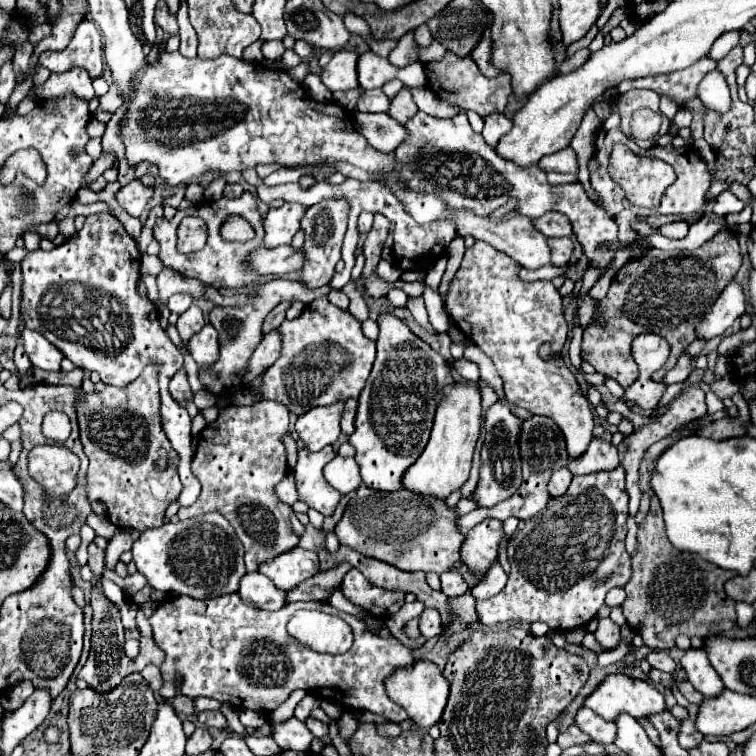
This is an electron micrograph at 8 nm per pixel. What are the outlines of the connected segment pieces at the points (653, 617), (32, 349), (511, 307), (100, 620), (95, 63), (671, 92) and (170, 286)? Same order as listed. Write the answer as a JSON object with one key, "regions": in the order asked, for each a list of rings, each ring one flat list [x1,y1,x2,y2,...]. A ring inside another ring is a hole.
{"regions":[[[658,500,650,502,650,512,638,526,636,538,638,548,632,556,634,576,624,588,626,600,622,604,622,612,626,616,626,624,642,636,644,646,666,650,674,648,674,638,680,632,690,638,706,638,710,634,726,632,736,624,736,602,724,596,724,582,734,578,736,572,716,568,712,562,702,560,698,554,680,552,674,548,666,536]],[[26,328,22,332,22,344,24,344,24,350,26,350,32,366,48,370,48,372,60,370,60,362,62,362,64,354,54,344,50,344,40,332]],[[476,242,472,248,466,250,466,254,462,258,462,266,458,268,458,272,450,284,450,292,444,300,444,308,450,314,456,328,460,328,466,334,466,338,470,338,494,362,500,378,504,380,506,400,516,406,526,408,532,414,552,418,560,426,560,430,566,438,570,460,580,458,592,440,594,414,592,414,590,402,582,394,574,374,562,362,562,346,566,342,568,328,566,328,564,310,562,310,562,296,558,294,554,284,548,280,530,282,530,284,522,282,518,278,516,262,508,260,508,256,504,256,504,252,496,252,490,244],[546,342,550,344,552,360,544,360,538,352,540,346]],[[92,592,90,606,92,606,92,648,90,648,90,656,84,664,84,668,80,672,80,678,86,680,86,684,96,692,100,692,100,690,110,692,128,674,140,672,144,666,140,664,138,658,128,658,124,654,124,628,120,622,118,608,102,592]],[[82,20,76,28,76,34,66,50,52,52,46,50,40,54,40,64,54,72,66,72,72,68,88,70,90,78,98,78,104,66,104,50,102,50,102,34,94,22]],[[708,56,704,60,698,60,696,64,676,70,670,74,660,74,660,76,646,76,646,78,636,78,636,80,626,80,618,86,618,92,624,94,634,88,650,88,658,94,666,94,678,102,678,106,684,106,690,98,696,96,696,86,698,82,712,70,716,68,716,62,710,60]],[[164,268,158,274,156,280,158,280,158,290,160,290,160,302,158,302,158,306,162,306,162,302,166,302,172,294,178,294,178,292,188,292,196,300,200,300,202,294,204,294,204,288,206,288,204,282,200,282,200,280,196,282,194,278,182,276,182,274,174,272,172,268]]]}

